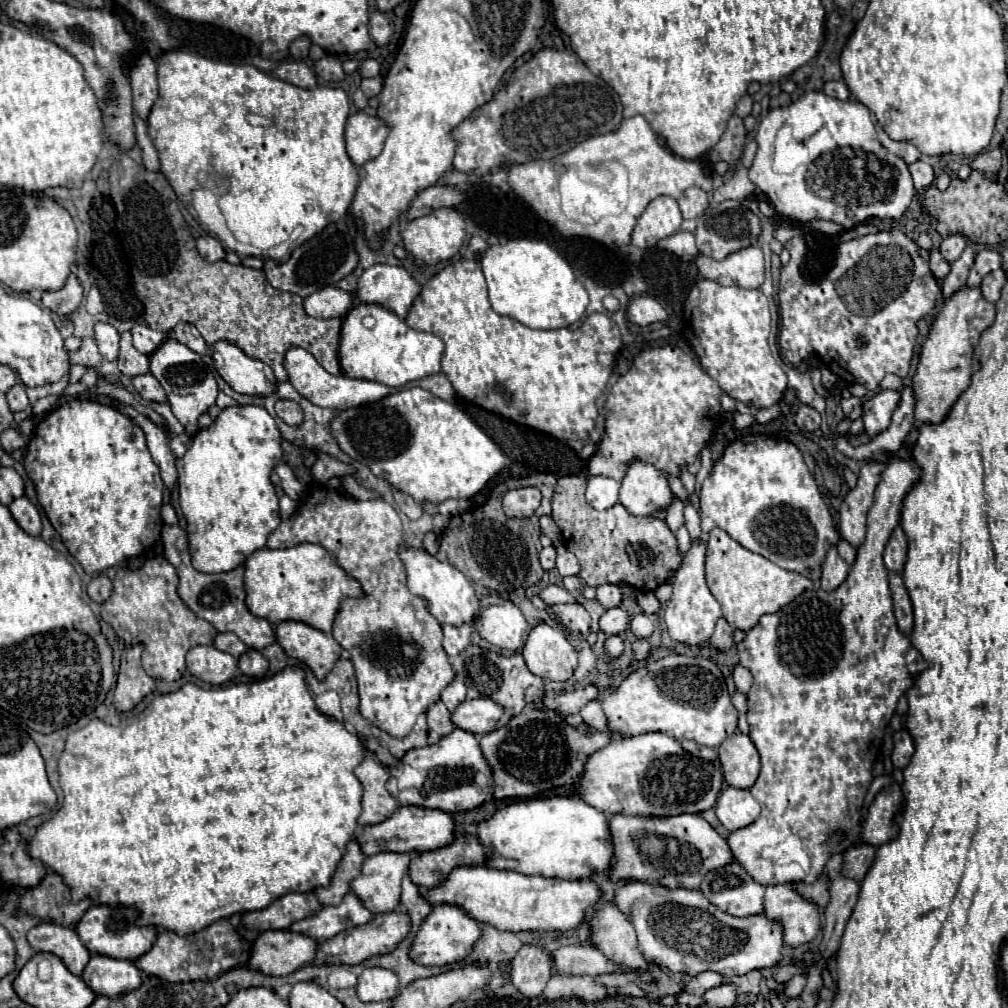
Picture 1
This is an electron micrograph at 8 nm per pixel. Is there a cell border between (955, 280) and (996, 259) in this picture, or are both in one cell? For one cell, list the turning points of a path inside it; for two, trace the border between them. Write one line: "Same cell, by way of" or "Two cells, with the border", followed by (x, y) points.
Two cells, with the border (968, 286), (967, 279), (971, 267), (973, 267), (973, 263), (975, 262), (978, 249)

